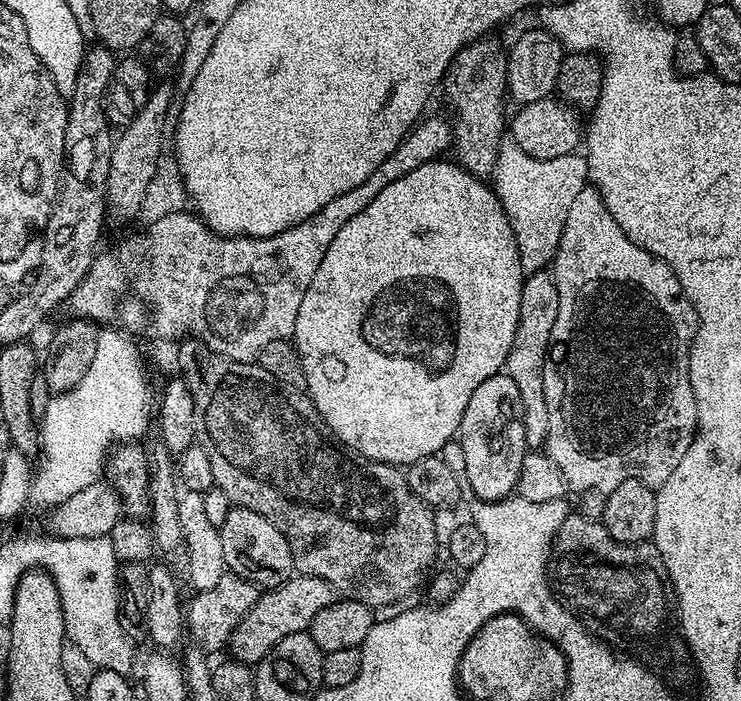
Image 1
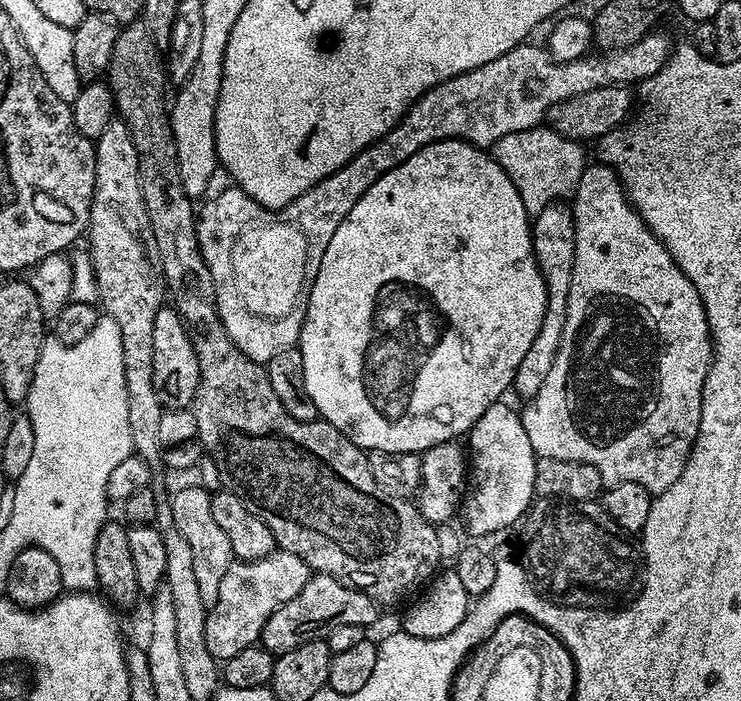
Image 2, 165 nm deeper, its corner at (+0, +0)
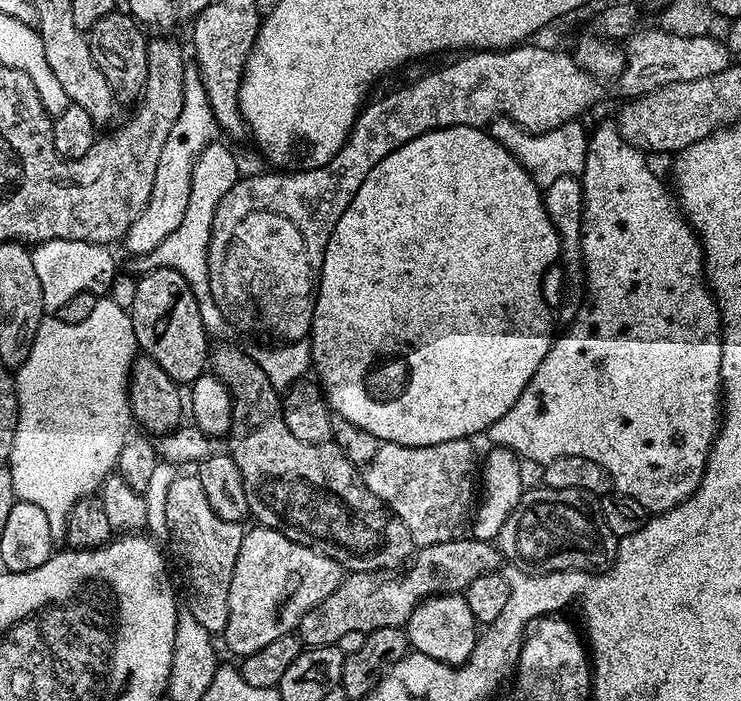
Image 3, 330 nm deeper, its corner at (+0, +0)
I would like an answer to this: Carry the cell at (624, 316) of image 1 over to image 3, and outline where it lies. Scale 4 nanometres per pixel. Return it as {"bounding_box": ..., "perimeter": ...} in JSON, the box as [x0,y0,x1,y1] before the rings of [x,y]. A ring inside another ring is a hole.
{"bounding_box":[486,122,722,510],"perimeter":[[[608,122],[601,128],[591,129],[588,137],[588,153],[586,154],[586,162],[582,173],[582,183],[584,185],[584,225],[582,226],[582,234],[580,235],[580,254],[582,257],[582,272],[586,277],[586,291],[584,293],[584,302],[581,304],[578,314],[567,325],[568,328],[564,333],[557,335],[552,342],[552,349],[546,354],[546,358],[542,358],[542,366],[538,366],[538,370],[534,370],[534,378],[530,378],[530,382],[526,386],[526,390],[522,392],[518,398],[518,402],[514,402],[514,406],[510,406],[510,410],[506,414],[502,414],[502,418],[498,418],[498,422],[494,422],[488,427],[486,439],[489,445],[511,448],[519,457],[525,461],[537,460],[540,466],[554,462],[559,456],[577,456],[578,458],[590,458],[590,462],[598,462],[598,466],[602,466],[610,474],[613,489],[621,496],[629,496],[638,502],[642,502],[642,506],[649,510],[667,510],[680,504],[688,496],[694,494],[694,490],[698,490],[698,486],[704,481],[704,470],[708,462],[708,452],[712,449],[712,441],[715,440],[717,431],[722,419],[722,381],[720,371],[722,370],[722,325],[720,323],[720,309],[716,306],[716,300],[712,297],[708,287],[708,281],[704,274],[704,250],[700,246],[700,240],[693,232],[691,224],[684,218],[683,212],[680,211],[677,201],[674,199],[673,193],[664,189],[662,181],[656,177],[654,169],[648,165],[649,157],[640,149],[630,146],[630,142],[626,142],[626,138],[622,138],[622,134],[616,129],[615,123]]]}

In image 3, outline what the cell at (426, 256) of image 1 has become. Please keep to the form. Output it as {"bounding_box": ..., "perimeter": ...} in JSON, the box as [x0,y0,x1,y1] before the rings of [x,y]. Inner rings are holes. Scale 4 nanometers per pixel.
{"bounding_box":[310,124,560,446],"perimeter":[[[463,124],[453,126],[453,128],[439,128],[433,132],[422,134],[418,138],[398,146],[390,154],[386,154],[386,158],[382,158],[382,162],[378,162],[378,166],[374,166],[374,170],[370,170],[370,174],[366,174],[366,182],[362,182],[362,186],[358,186],[355,194],[345,203],[344,213],[338,218],[332,233],[329,234],[329,242],[324,250],[324,261],[320,271],[320,289],[316,291],[316,305],[312,315],[310,347],[314,372],[317,372],[315,375],[318,377],[318,383],[325,400],[328,401],[329,408],[335,415],[346,418],[346,422],[366,430],[366,434],[374,434],[376,440],[385,444],[430,446],[438,442],[476,438],[479,432],[480,435],[487,433],[488,427],[494,422],[498,422],[498,418],[502,418],[502,414],[506,414],[510,410],[510,406],[514,406],[514,402],[518,402],[518,398],[526,390],[530,378],[534,378],[534,370],[538,370],[538,366],[542,366],[542,358],[546,358],[546,354],[552,349],[554,331],[552,332],[552,316],[548,313],[547,306],[544,305],[544,275],[547,274],[548,267],[552,263],[557,263],[559,254],[560,239],[548,217],[542,189],[532,181],[532,175],[513,158],[510,150],[506,150],[506,146],[499,144],[483,127],[471,128]]]}

